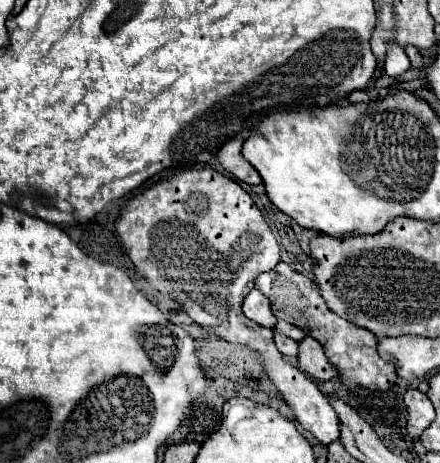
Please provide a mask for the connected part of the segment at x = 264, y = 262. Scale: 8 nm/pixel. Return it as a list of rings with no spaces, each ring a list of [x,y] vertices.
[[[200,168],[200,170],[186,170],[172,178],[164,178],[146,192],[134,196],[124,208],[120,218],[116,220],[116,232],[120,234],[122,246],[126,248],[130,260],[138,268],[138,272],[160,292],[168,294],[172,300],[176,300],[184,312],[200,326],[204,326],[208,332],[234,342],[234,344],[246,344],[262,354],[262,364],[268,370],[270,380],[276,384],[276,388],[282,392],[286,404],[296,414],[296,420],[312,432],[322,444],[330,444],[340,438],[340,420],[326,396],[316,388],[316,384],[298,368],[282,360],[282,354],[274,346],[272,330],[264,328],[242,312],[242,300],[244,296],[254,288],[254,280],[258,274],[274,268],[280,262],[280,246],[276,242],[274,232],[270,230],[268,222],[264,220],[258,206],[252,202],[250,194],[240,188],[238,182],[232,178],[212,170],[212,168]]]

